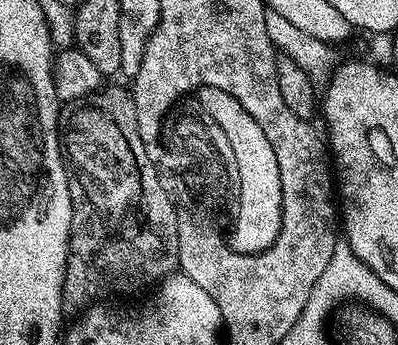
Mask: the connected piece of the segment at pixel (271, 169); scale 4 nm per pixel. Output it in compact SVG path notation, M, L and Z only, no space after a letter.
M206 88L200 102L203 110L216 119L219 130L227 134L227 142L231 142L237 163L237 206L227 243L236 252L262 252L264 248L271 247L281 229L283 190L271 142L267 142L267 134L263 134L259 122L255 122L255 118L247 114L247 110L243 110L241 103L231 94L218 88Z

